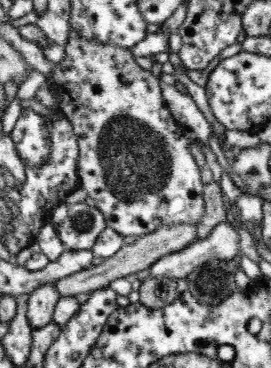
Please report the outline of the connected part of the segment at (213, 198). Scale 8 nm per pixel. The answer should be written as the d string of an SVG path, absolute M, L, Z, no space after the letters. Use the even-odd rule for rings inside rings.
M214 181L203 184L203 212L196 224L199 238L205 238L215 225L226 221L223 200L220 184Z

